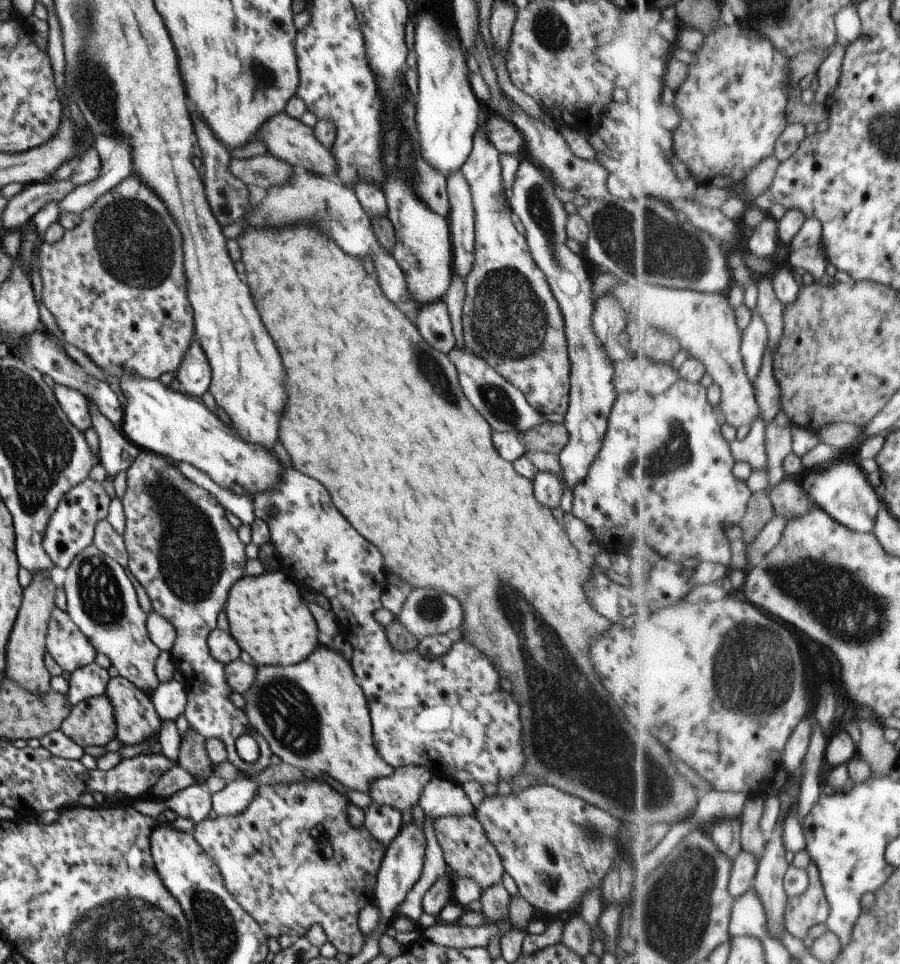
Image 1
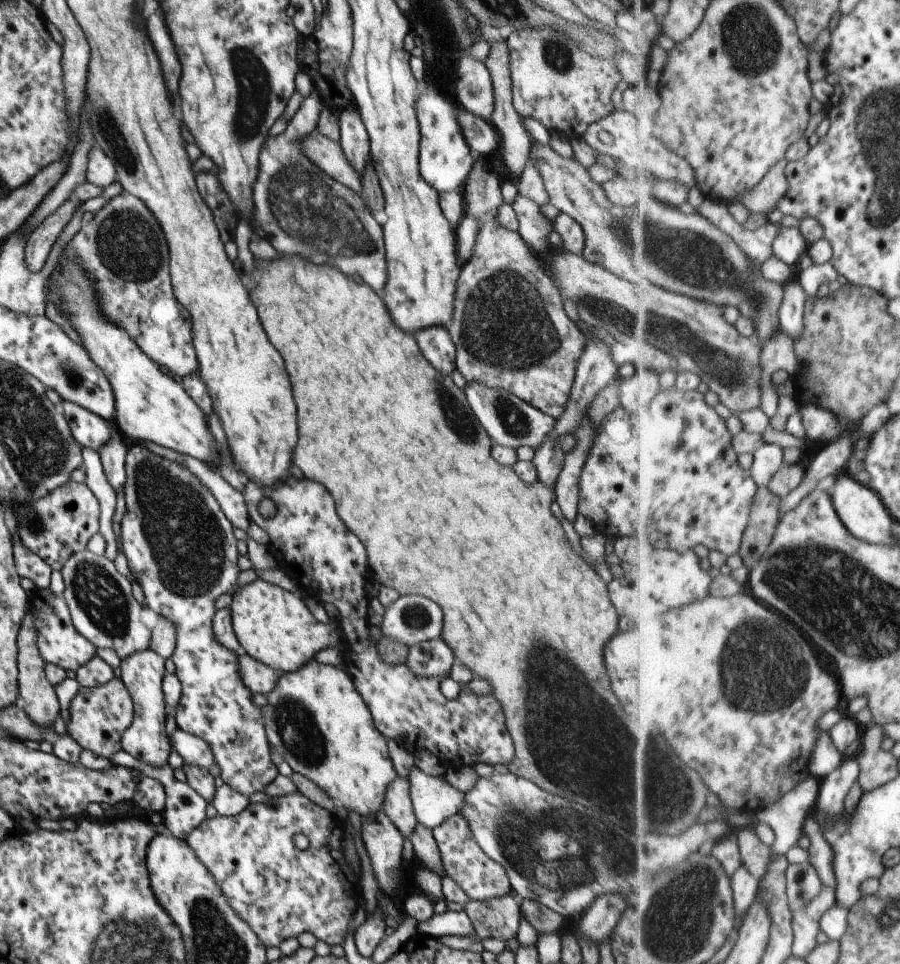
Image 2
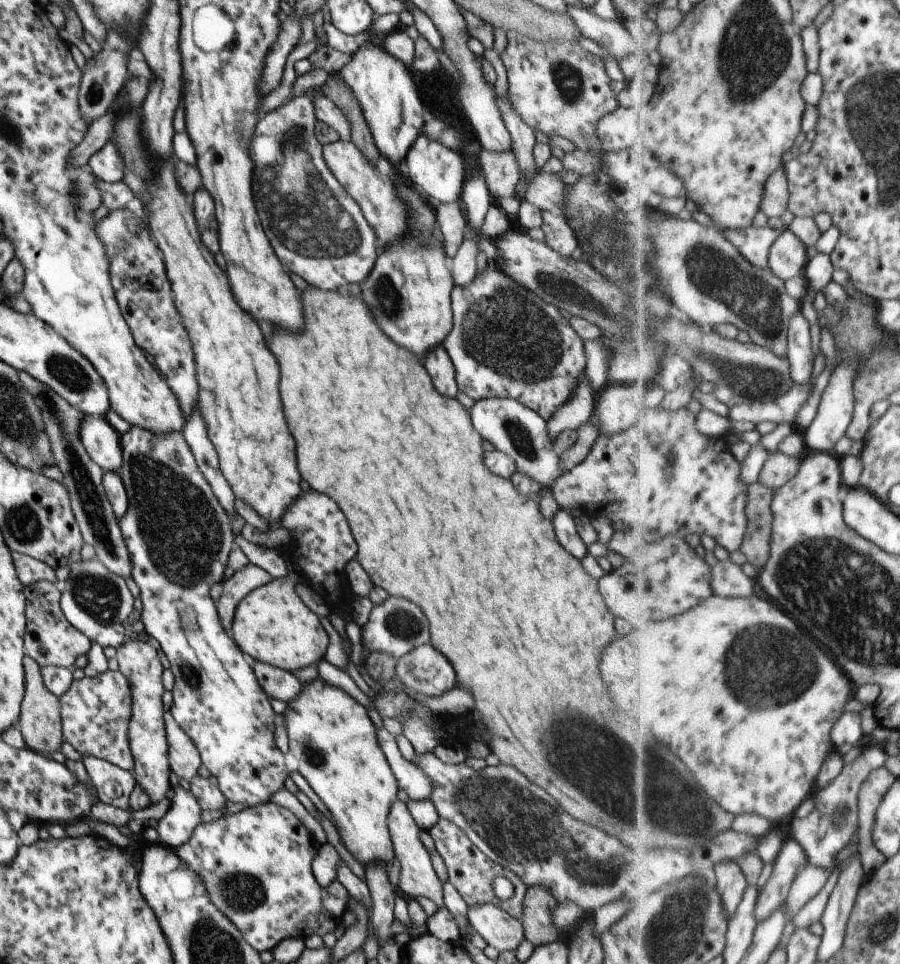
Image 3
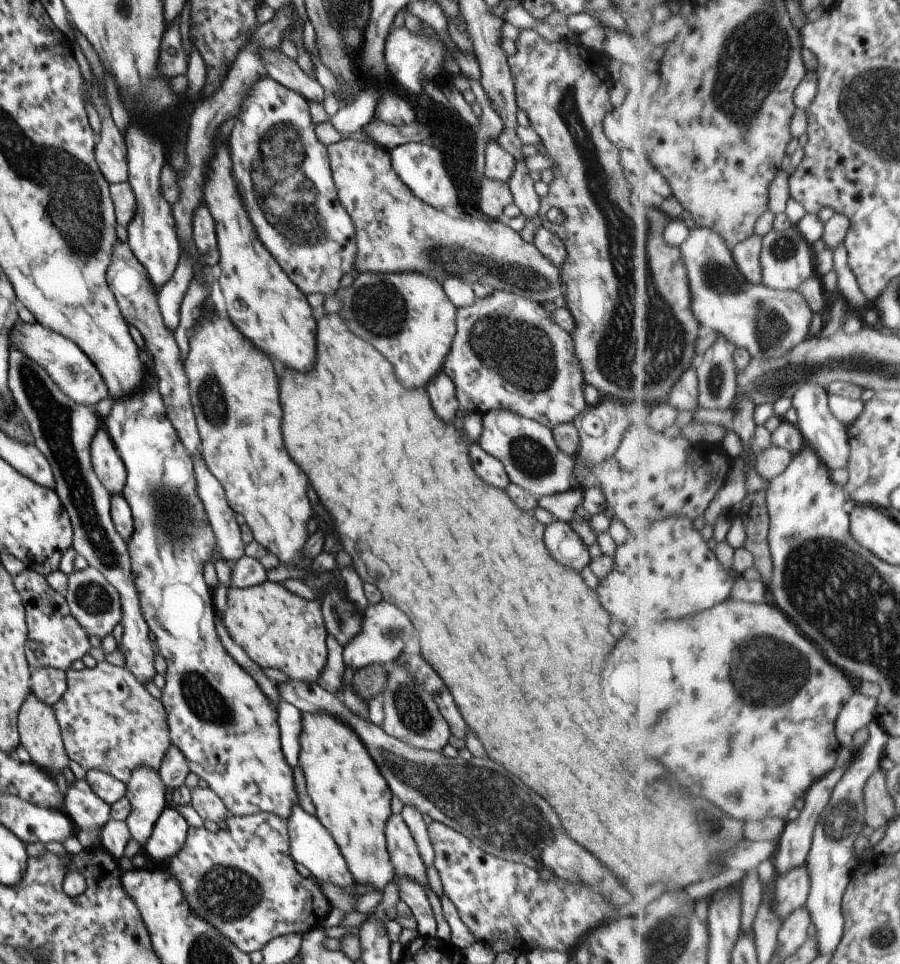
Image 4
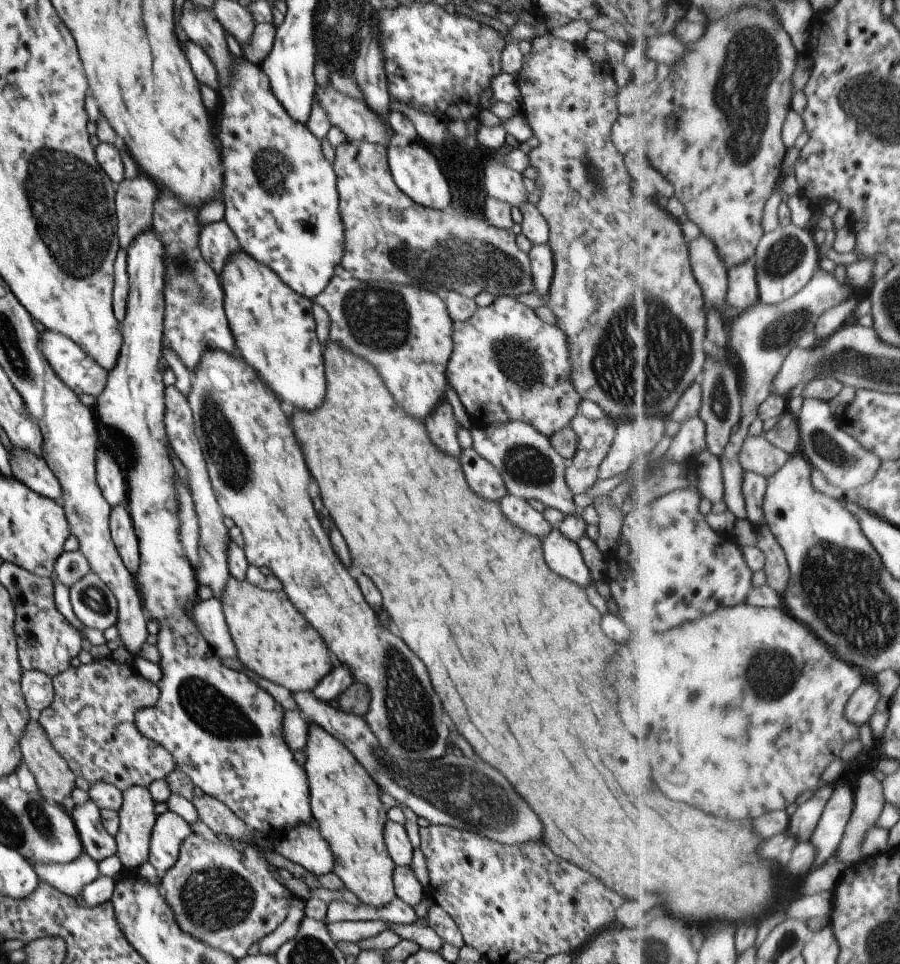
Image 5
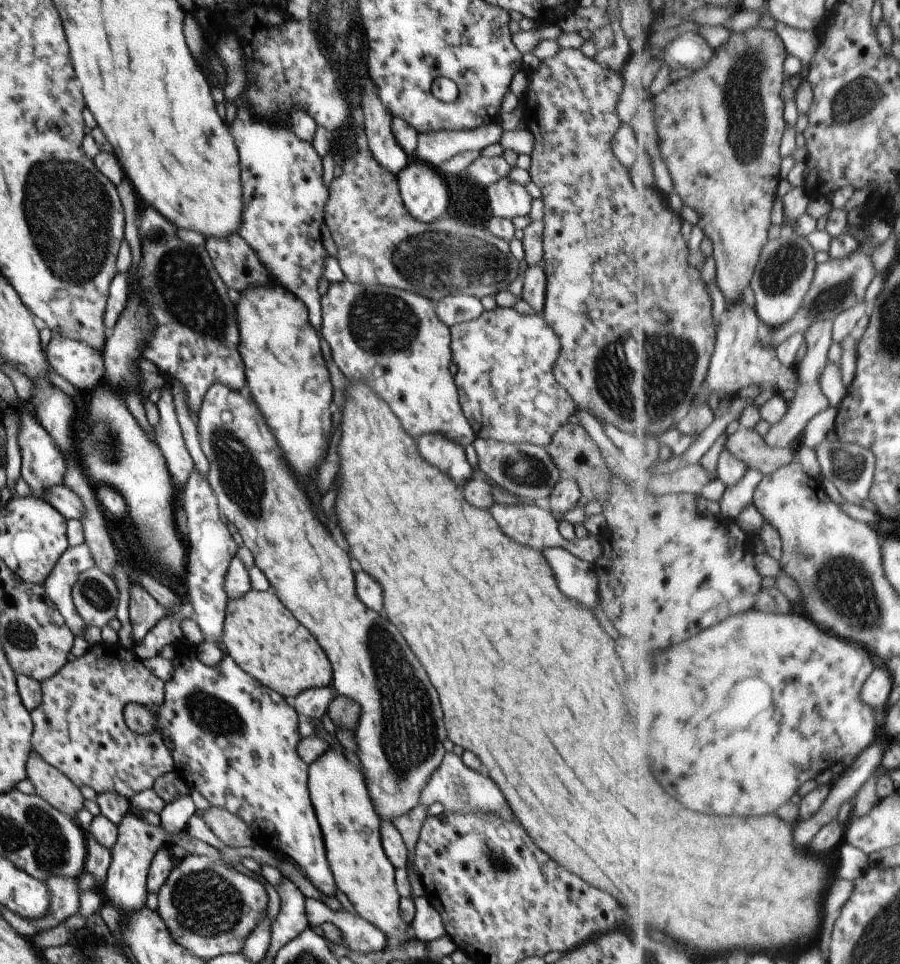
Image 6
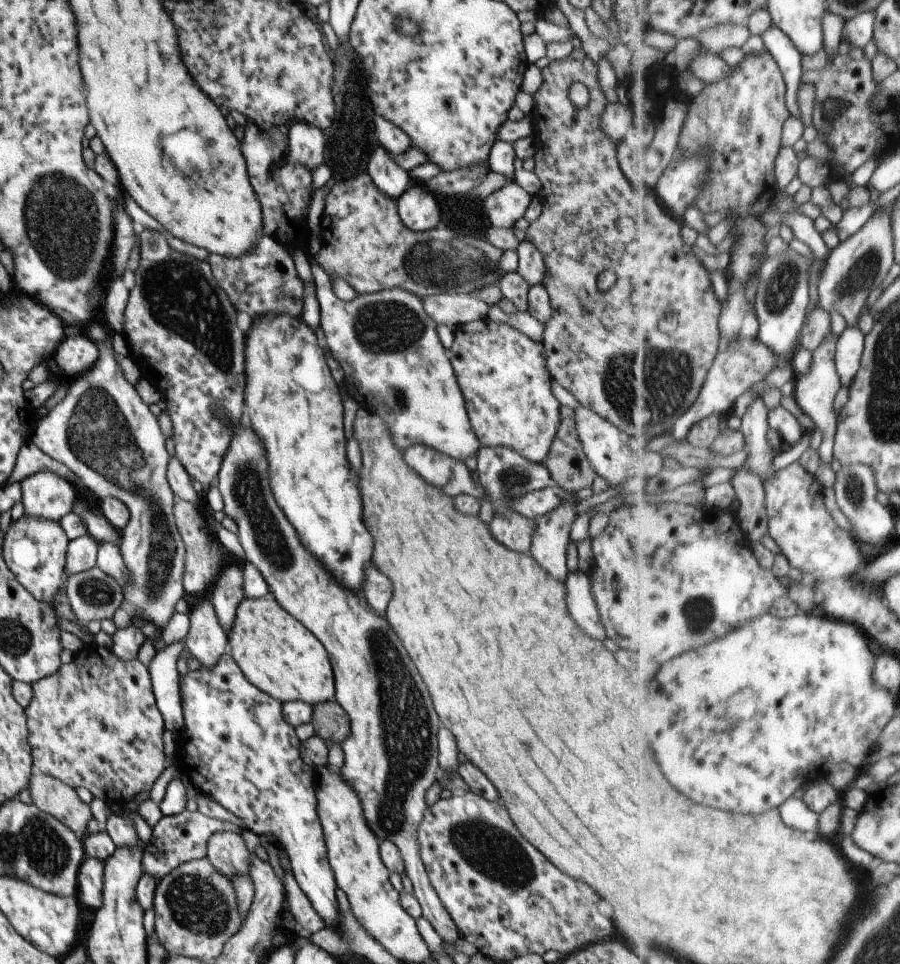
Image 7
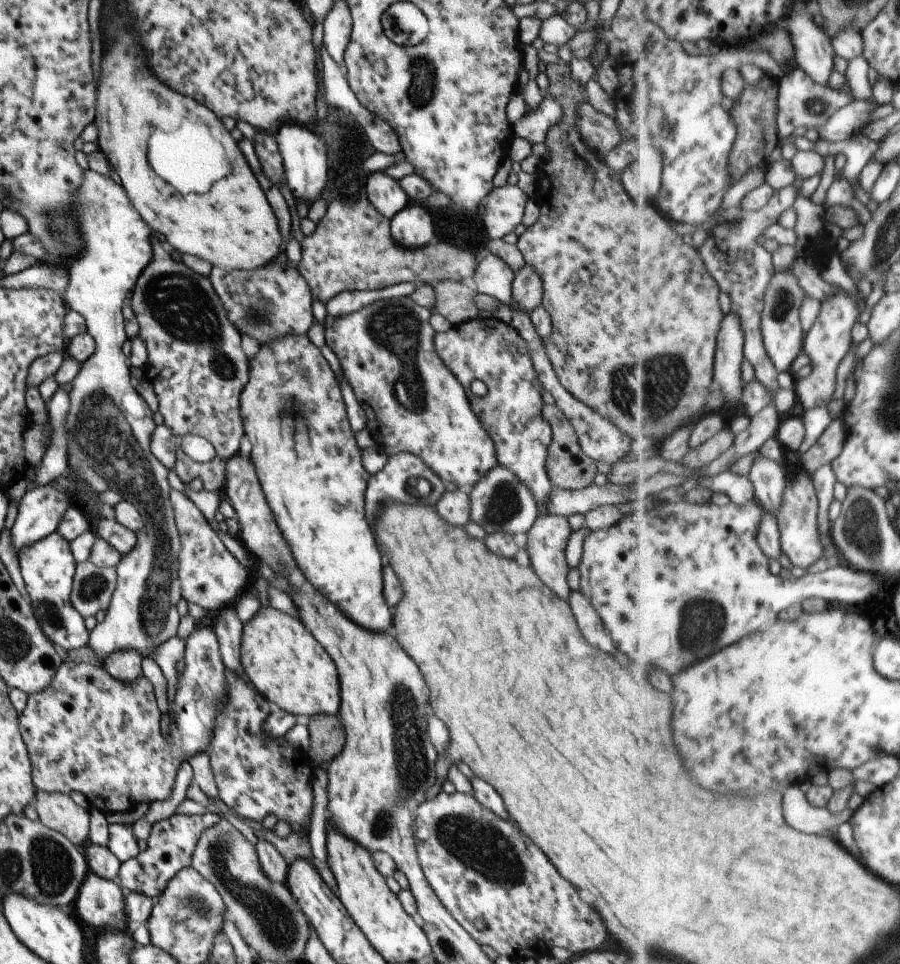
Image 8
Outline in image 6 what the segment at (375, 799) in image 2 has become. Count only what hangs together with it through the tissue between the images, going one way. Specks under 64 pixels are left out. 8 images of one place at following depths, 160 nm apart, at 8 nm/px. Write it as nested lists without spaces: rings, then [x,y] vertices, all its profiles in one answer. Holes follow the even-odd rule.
[[[325,750],[308,765],[307,791],[322,834],[325,859],[336,889],[344,894],[362,920],[375,926],[386,942],[399,946],[411,942],[410,924],[399,916],[399,896],[394,886],[394,868],[383,853],[380,820],[365,790],[363,776],[339,751]]]

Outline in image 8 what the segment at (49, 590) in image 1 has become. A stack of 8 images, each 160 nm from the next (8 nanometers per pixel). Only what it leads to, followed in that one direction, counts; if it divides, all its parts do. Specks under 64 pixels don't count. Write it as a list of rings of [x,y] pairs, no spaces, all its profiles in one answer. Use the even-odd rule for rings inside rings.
[[[35,791],[38,819],[50,829],[61,833],[77,848],[84,847],[88,838],[88,810],[73,802],[68,794]]]

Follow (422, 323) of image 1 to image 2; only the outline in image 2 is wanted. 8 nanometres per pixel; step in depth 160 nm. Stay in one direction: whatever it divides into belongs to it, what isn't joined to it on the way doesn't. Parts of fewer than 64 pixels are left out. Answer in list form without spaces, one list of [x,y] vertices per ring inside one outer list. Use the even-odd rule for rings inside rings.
[[[444,326],[420,328],[412,334],[422,357],[442,374],[451,374],[454,368],[455,347]]]

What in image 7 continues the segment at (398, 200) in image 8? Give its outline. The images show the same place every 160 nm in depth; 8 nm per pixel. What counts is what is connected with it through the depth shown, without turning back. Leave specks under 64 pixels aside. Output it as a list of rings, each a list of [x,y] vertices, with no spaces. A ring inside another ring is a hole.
[[[376,143],[369,155],[365,171],[378,191],[396,200],[409,186],[411,179],[408,171],[392,161],[392,156]]]

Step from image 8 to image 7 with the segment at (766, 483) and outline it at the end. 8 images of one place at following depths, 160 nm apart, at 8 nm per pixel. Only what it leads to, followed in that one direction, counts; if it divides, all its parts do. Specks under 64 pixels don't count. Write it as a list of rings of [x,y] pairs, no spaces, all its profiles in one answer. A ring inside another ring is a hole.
[[[763,396],[757,397],[742,416],[740,427],[746,440],[745,450],[747,450],[747,460],[743,467],[757,473],[763,482],[775,472],[772,462],[777,457],[767,440],[770,428],[769,411]]]

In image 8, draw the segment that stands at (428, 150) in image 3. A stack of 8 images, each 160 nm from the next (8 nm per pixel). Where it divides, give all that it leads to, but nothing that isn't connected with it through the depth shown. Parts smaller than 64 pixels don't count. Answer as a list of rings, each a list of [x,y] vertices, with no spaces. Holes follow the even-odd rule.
[[[411,202],[390,218],[391,238],[402,247],[422,247],[428,244],[431,218],[421,202]]]

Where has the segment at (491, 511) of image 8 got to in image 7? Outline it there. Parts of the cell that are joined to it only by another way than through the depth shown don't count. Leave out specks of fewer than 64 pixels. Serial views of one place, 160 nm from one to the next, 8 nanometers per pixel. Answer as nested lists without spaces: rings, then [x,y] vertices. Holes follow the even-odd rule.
[[[481,447],[476,450],[475,457],[475,478],[484,488],[485,500],[491,503],[493,514],[505,514],[510,509],[510,502],[513,499],[541,490],[545,482],[549,480],[550,474],[542,463],[534,463],[526,460],[518,452],[507,447]]]

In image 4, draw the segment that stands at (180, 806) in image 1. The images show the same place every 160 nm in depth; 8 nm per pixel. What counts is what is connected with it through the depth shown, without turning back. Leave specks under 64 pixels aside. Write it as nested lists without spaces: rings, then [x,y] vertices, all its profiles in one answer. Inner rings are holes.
[[[165,806],[154,822],[142,852],[158,865],[165,865],[182,846],[187,829],[187,822],[175,810]]]

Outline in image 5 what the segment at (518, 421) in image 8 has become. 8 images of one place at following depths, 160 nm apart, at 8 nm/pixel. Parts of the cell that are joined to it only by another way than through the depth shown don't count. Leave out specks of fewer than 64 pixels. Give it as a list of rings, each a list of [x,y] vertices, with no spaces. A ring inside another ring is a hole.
[[[501,295],[494,298],[492,302],[484,307],[476,307],[475,312],[471,314],[467,320],[453,321],[452,322],[452,353],[446,364],[445,376],[448,380],[448,384],[452,386],[457,398],[460,400],[469,420],[472,423],[471,427],[482,427],[487,423],[502,423],[505,421],[519,421],[530,424],[533,429],[538,430],[541,434],[544,434],[549,438],[554,432],[561,430],[563,427],[567,427],[571,419],[579,412],[578,404],[580,396],[575,392],[574,386],[570,381],[571,367],[568,361],[568,346],[565,333],[556,325],[550,325],[543,322],[533,309],[525,306],[521,301],[518,301],[515,297]]]

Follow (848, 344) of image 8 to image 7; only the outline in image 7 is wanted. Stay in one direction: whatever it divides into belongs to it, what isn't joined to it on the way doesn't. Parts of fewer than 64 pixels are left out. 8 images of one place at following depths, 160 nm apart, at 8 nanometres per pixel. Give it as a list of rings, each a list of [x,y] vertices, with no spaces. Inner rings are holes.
[[[831,334],[817,350],[813,352],[813,362],[807,375],[797,375],[794,379],[795,390],[793,398],[797,400],[797,405],[801,410],[807,413],[814,421],[816,426],[822,430],[824,439],[818,450],[820,452],[822,462],[831,464],[834,458],[834,442],[838,432],[838,413],[835,412],[835,398],[841,390],[842,379],[836,365],[836,354],[838,352],[838,338],[835,334]]]

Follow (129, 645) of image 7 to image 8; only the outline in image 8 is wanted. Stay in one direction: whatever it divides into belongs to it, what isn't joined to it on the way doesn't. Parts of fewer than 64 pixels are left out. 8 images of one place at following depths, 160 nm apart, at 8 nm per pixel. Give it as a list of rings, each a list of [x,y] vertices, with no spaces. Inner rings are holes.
[[[119,649],[104,656],[103,667],[113,678],[130,683],[142,675],[141,659],[138,650]]]

